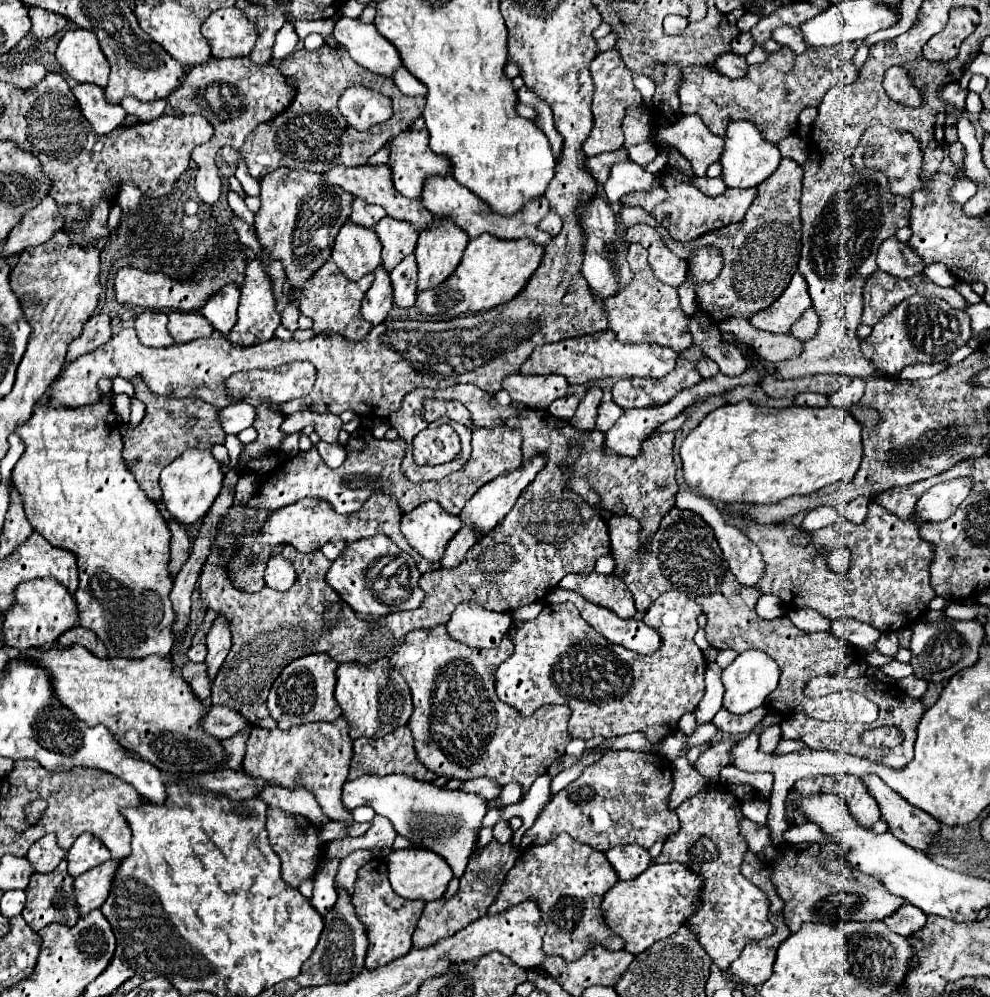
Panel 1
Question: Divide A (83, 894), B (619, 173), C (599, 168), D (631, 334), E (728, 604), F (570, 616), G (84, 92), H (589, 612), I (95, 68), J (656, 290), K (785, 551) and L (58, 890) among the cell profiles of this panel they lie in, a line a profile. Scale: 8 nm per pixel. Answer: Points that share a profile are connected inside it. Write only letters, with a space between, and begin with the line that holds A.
A
B
C
D J
E
F
G
H
I
K
L

